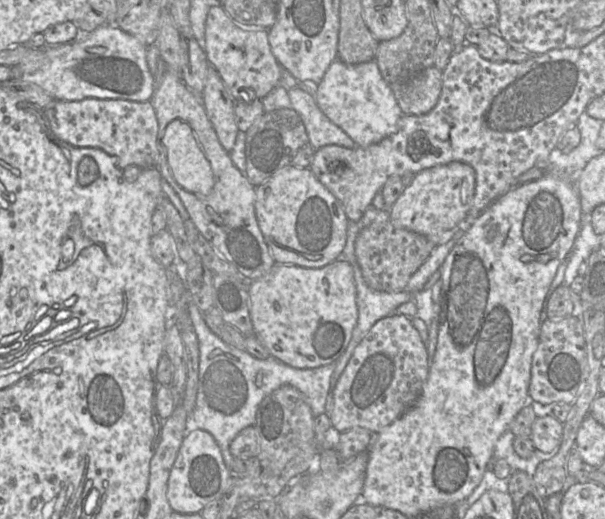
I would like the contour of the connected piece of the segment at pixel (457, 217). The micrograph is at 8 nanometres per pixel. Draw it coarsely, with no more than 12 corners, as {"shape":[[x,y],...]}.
{"shape":[[451,162],[413,175],[395,226],[444,244],[473,203],[475,171]]}

